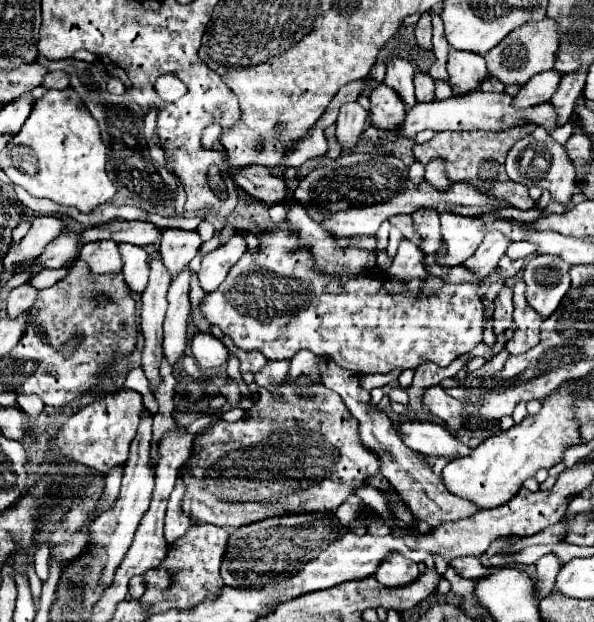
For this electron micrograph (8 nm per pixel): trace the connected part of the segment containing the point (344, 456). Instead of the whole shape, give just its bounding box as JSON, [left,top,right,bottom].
[182,377,378,531]

